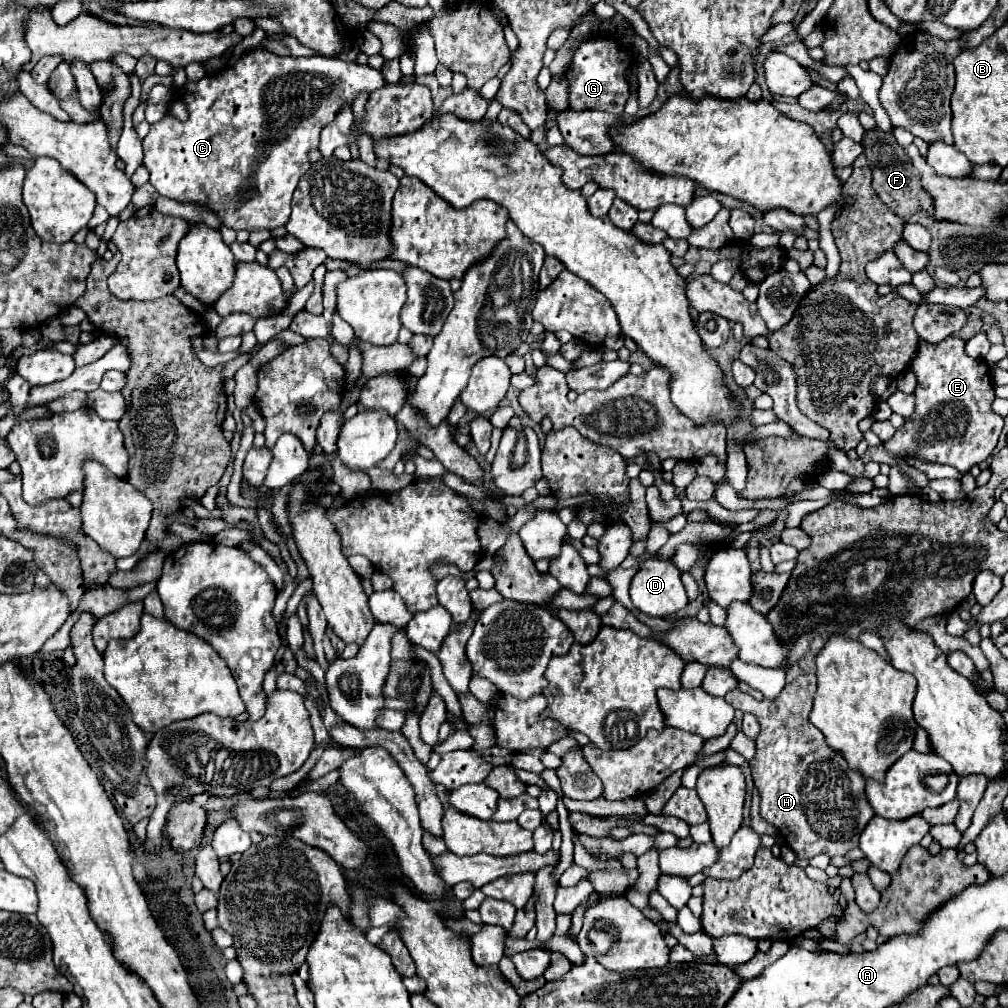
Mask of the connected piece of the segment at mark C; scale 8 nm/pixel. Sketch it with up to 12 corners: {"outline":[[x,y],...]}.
{"outline":[[243,54],[143,138],[153,188],[285,226],[321,128],[379,70]]}

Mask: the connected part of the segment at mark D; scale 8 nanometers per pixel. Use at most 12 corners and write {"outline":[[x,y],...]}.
{"outline":[[645,558],[629,588],[635,608],[675,616],[689,602],[669,560]]}

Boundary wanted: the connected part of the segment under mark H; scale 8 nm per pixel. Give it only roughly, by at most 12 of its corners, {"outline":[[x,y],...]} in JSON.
{"outline":[[817,678],[725,700],[761,726],[761,818],[799,858],[859,846],[865,778],[809,722]]}

